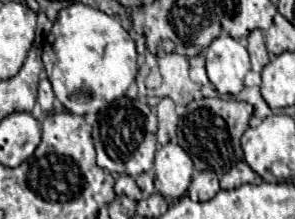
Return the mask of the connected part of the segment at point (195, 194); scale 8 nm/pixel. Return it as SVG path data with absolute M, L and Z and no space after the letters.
M199 171L193 175L187 195L193 201L209 201L219 193L219 179L211 171Z

